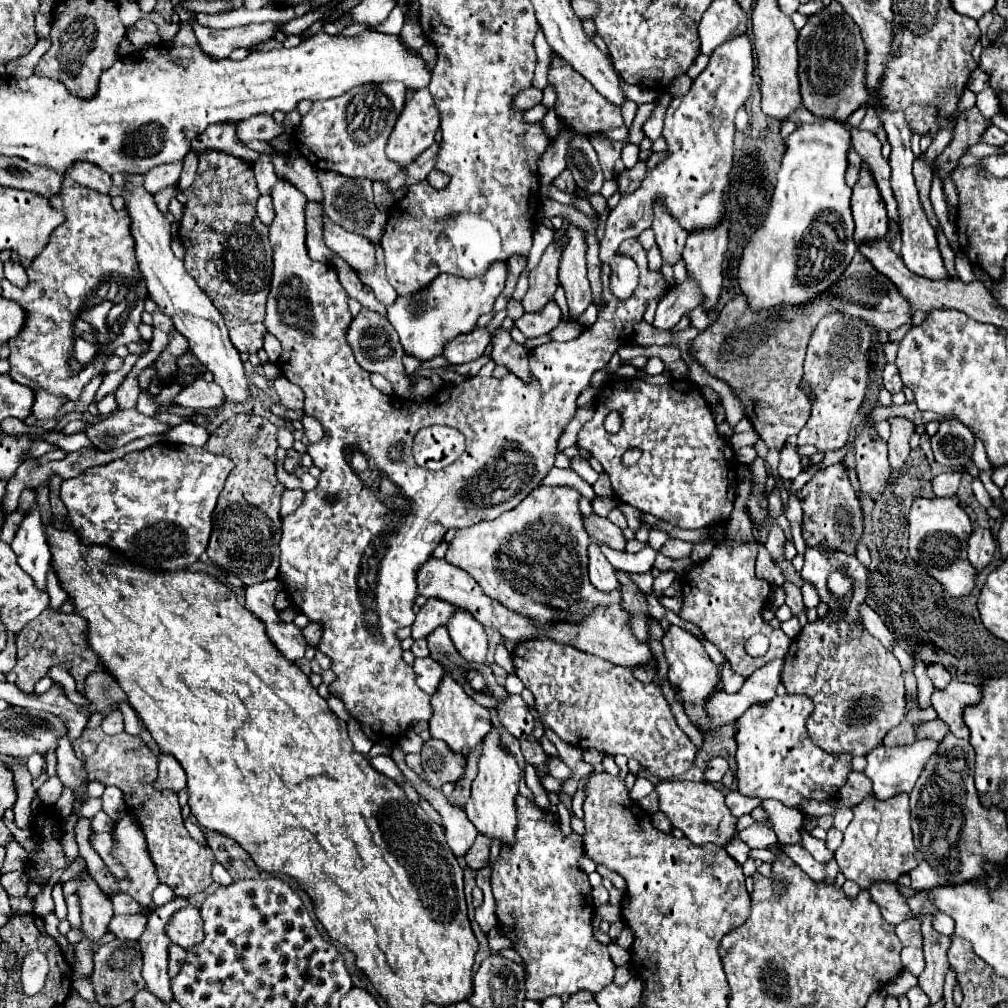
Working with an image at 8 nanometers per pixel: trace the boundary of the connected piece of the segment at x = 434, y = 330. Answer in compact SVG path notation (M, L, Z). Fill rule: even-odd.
M494 262L484 276L470 280L452 274L440 274L438 278L434 278L434 282L430 282L430 286L418 290L418 294L398 296L396 302L386 308L386 318L398 332L404 354L418 358L420 362L426 362L442 354L446 342L450 342L458 334L466 334L472 328L476 328L476 320L492 310L494 300L504 290L504 282L504 262Z

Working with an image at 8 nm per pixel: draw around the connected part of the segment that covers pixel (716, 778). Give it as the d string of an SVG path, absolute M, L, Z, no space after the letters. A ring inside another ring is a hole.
M714 756L710 762L708 762L708 768L704 772L704 782L708 784L714 784L714 782L720 782L724 772L728 770L728 762L720 756Z

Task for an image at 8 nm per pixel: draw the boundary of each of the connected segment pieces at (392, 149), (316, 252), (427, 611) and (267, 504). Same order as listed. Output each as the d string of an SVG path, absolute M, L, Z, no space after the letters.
M416 90L414 94L410 94L400 118L396 120L396 126L394 126L394 130L388 138L388 144L386 144L386 156L392 162L396 162L398 166L406 168L410 162L414 162L414 158L418 154L422 154L434 142L434 132L438 128L440 128L440 114L438 114L438 108L436 108L430 92Z
M318 202L306 204L306 250L318 262L330 262L334 252L322 240L322 206Z
M430 598L422 608L420 612L416 614L416 620L412 624L412 638L418 640L418 638L426 638L430 632L434 632L438 626L446 626L448 624L448 618L454 614L454 606L450 606L448 602L444 600L436 600L436 598Z
M238 414L228 418L226 422L222 422L214 434L210 434L208 442L206 442L206 450L212 454L224 454L228 458L232 458L232 462L236 464L234 470L230 472L220 496L218 496L218 504L216 510L212 514L214 518L214 530L208 542L208 556L210 560L214 560L216 564L220 564L228 574L234 574L236 578L242 580L244 586L252 586L264 580L272 580L278 578L278 566L280 566L280 496L284 492L284 486L278 482L276 478L276 432L278 428L268 422L262 416L254 416L254 414Z

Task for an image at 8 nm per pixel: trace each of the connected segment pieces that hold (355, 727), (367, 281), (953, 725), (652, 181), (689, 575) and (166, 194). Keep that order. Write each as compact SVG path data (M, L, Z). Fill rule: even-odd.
M354 718L348 720L348 736L350 736L350 740L352 740L352 744L354 744L354 750L356 750L358 754L364 754L364 756L366 756L366 754L372 750L372 740L362 732L360 724L358 724Z
M378 252L378 262L376 262L376 268L372 272L366 272L366 270L356 270L360 282L364 286L370 286L370 290L374 292L374 296L382 302L382 304L390 304L394 302L394 298L398 296L396 290L390 286L390 282L386 280L386 272L384 272L384 262L382 262L382 254Z
M954 678L946 690L936 690L932 694L932 706L938 712L938 718L950 726L950 732L956 738L968 740L968 726L964 724L962 712L966 706L978 704L980 698L982 694L978 686L958 682Z
M742 34L742 36L732 38L732 40L724 42L722 46L718 46L714 50L714 54L710 56L710 62L704 68L704 72L692 82L690 92L684 96L676 96L670 102L670 106L666 110L666 118L664 118L664 130L662 130L662 138L666 138L672 144L666 148L668 156L664 158L664 162L660 162L654 170L650 170L646 174L642 184L632 194L622 194L618 206L608 214L606 234L600 240L600 260L602 262L608 262L610 256L616 254L622 240L640 236L646 228L650 228L652 208L654 208L654 202L658 202L658 200L666 202L666 210L670 210L670 214L674 214L674 218L678 218L678 224L686 232L708 230L708 228L720 226L722 218L726 216L726 192L728 192L728 184L730 184L730 170L732 170L732 156L734 156L734 148L732 148L734 114L750 96L750 90L754 84L752 72L754 72L752 42L748 40L746 34Z
M754 540L742 544L716 544L712 554L704 562L694 564L684 574L682 581L683 606L679 616L698 626L704 632L704 638L712 642L716 648L720 648L720 652L728 658L732 670L744 678L748 678L754 670L762 668L766 662L784 658L792 642L780 628L772 628L760 616L772 588L766 580L758 580L754 574L756 554L758 542ZM756 632L766 634L770 640L770 650L762 658L752 658L744 650L744 642Z
M166 188L166 190L162 190L162 192L158 192L158 194L154 194L154 198L156 198L156 206L166 214L168 212L168 202L170 202L170 198L174 196L178 192L178 188Z

